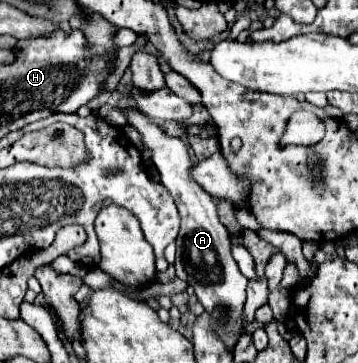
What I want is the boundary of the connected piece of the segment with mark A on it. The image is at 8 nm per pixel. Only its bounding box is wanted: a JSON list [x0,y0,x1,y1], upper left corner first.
[118,97,248,347]

